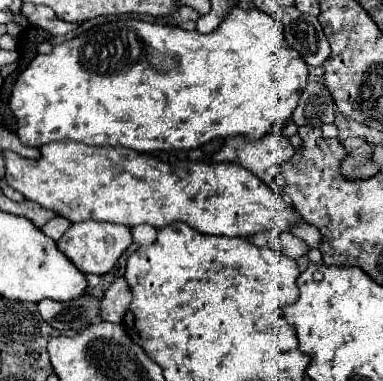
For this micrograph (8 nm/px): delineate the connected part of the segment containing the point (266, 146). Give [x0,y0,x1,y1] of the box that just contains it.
[211,134,295,186]

